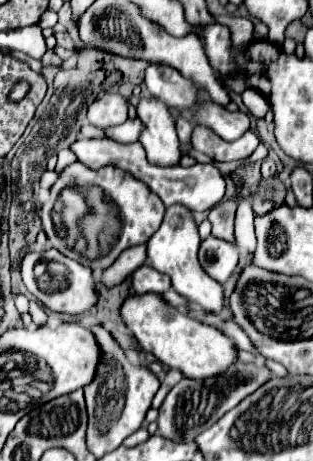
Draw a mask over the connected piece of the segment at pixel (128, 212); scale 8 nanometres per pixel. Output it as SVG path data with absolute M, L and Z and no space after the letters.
M75 162L75 164L67 166L67 168L59 174L59 180L57 180L55 186L51 188L51 202L55 202L55 198L59 196L59 192L61 192L65 186L99 186L99 188L103 188L103 192L117 204L117 208L121 208L121 228L119 228L119 234L117 234L115 242L107 248L107 252L101 252L101 256L97 258L97 266L99 266L99 268L109 268L109 266L115 262L115 258L117 258L123 250L147 242L147 240L159 230L159 224L161 224L161 220L163 220L163 212L165 212L163 202L155 196L155 192L147 190L147 184L143 184L141 180L137 180L135 176L131 176L129 172L123 172L121 168L103 166L103 168L99 168L99 170L93 172L93 170L87 168L85 164Z

